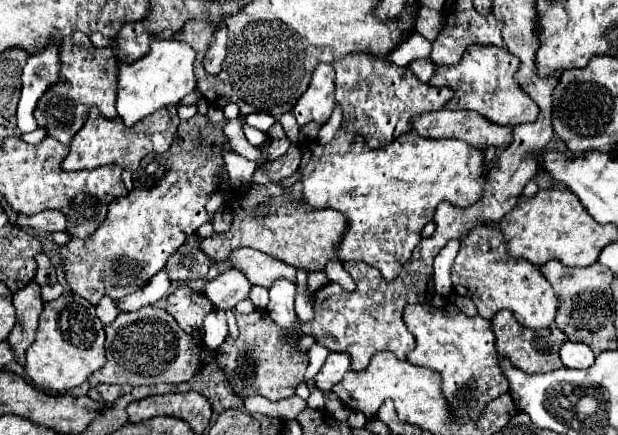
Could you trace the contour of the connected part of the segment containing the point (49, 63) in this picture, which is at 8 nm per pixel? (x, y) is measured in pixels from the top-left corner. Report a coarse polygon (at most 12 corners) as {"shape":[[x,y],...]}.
{"shape":[[52,37],[24,65],[22,95],[16,111],[20,133],[38,127],[40,97],[60,73]]}

